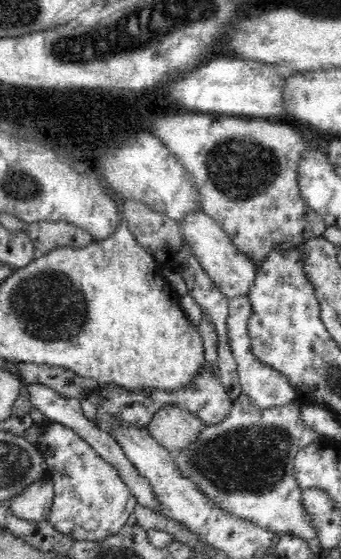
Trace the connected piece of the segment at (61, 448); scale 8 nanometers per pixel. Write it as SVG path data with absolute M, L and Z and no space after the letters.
M52 421L41 429L37 444L46 455L50 467L48 479L52 480L55 488L49 523L78 540L101 541L104 537L118 534L135 512L137 500L113 464L106 462L72 425L58 421Z

